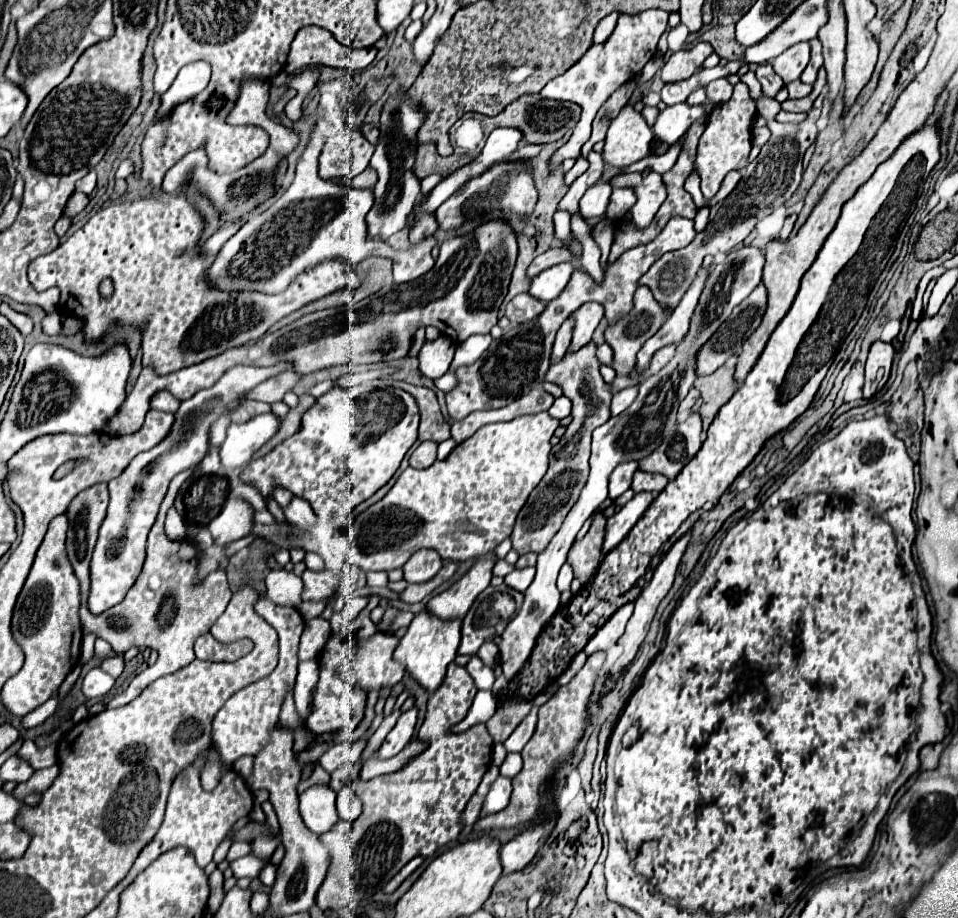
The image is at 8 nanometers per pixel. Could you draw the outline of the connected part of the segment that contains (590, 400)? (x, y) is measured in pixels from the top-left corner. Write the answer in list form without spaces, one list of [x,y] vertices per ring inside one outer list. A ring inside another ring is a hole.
[[[589,342],[587,346],[583,346],[575,354],[567,354],[561,362],[553,364],[547,370],[545,380],[557,384],[563,390],[563,396],[567,396],[571,400],[573,422],[567,426],[567,432],[563,434],[559,444],[555,444],[551,448],[549,470],[543,476],[543,480],[539,482],[533,496],[529,498],[529,502],[523,506],[523,510],[517,516],[511,540],[513,540],[513,548],[519,554],[543,552],[547,548],[547,544],[551,542],[551,538],[557,534],[559,526],[563,524],[563,518],[567,516],[571,506],[577,502],[579,492],[587,482],[591,432],[597,426],[603,426],[603,422],[607,422],[611,418],[609,406],[611,406],[613,392],[611,392],[609,384],[605,384],[599,374],[599,360],[595,358],[595,344],[593,342]]]

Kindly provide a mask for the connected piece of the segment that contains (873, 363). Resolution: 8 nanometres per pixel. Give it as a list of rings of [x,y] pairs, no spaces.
[[[875,342],[869,350],[869,358],[865,364],[865,386],[863,386],[863,396],[871,400],[887,382],[891,364],[893,364],[895,348],[885,342]]]

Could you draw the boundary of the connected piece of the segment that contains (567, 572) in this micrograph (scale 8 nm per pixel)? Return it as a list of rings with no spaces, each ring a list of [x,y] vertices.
[[[563,564],[561,570],[559,570],[559,578],[557,578],[557,588],[563,592],[563,590],[569,590],[571,588],[571,580],[573,580],[573,570],[571,566]]]

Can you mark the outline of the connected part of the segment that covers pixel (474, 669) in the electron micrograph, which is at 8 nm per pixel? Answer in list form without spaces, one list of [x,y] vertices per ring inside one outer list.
[[[473,656],[471,662],[467,664],[467,672],[473,676],[475,686],[479,690],[491,690],[491,686],[493,686],[496,680],[494,670],[489,666],[485,666],[477,656]]]

